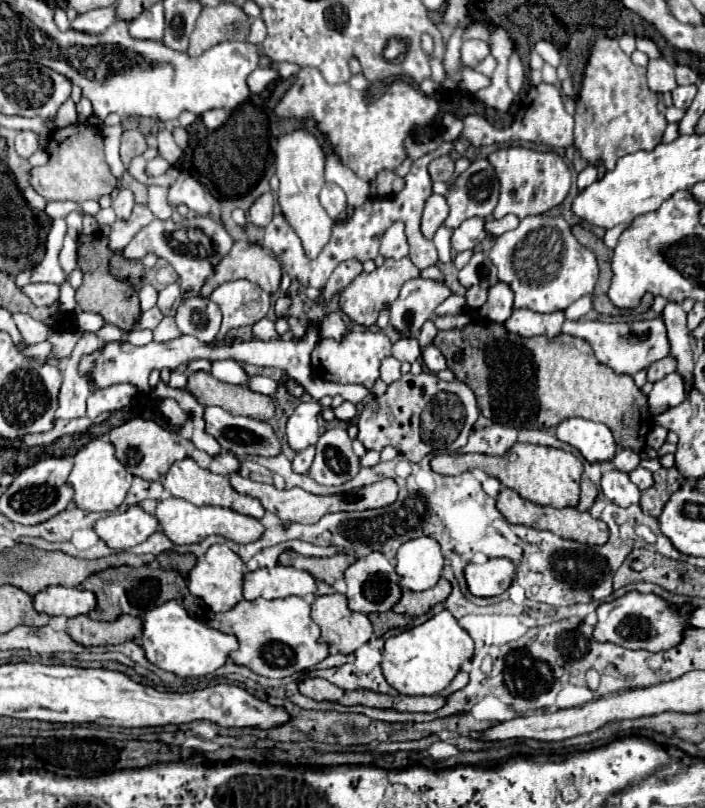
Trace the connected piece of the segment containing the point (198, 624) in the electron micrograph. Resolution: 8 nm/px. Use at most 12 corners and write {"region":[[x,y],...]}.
{"region":[[175,600],[145,614],[151,664],[205,676],[239,648]]}

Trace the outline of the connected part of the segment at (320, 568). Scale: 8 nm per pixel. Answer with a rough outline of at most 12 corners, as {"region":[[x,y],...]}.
{"region":[[283,552],[279,562],[333,586],[357,558],[335,554],[307,558]]}

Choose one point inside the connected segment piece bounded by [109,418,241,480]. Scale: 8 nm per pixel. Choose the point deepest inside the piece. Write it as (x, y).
(147, 450)

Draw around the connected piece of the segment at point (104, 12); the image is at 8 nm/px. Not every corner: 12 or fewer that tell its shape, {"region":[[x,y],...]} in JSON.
{"region":[[115,6],[79,14],[71,28],[101,34],[117,20]]}

